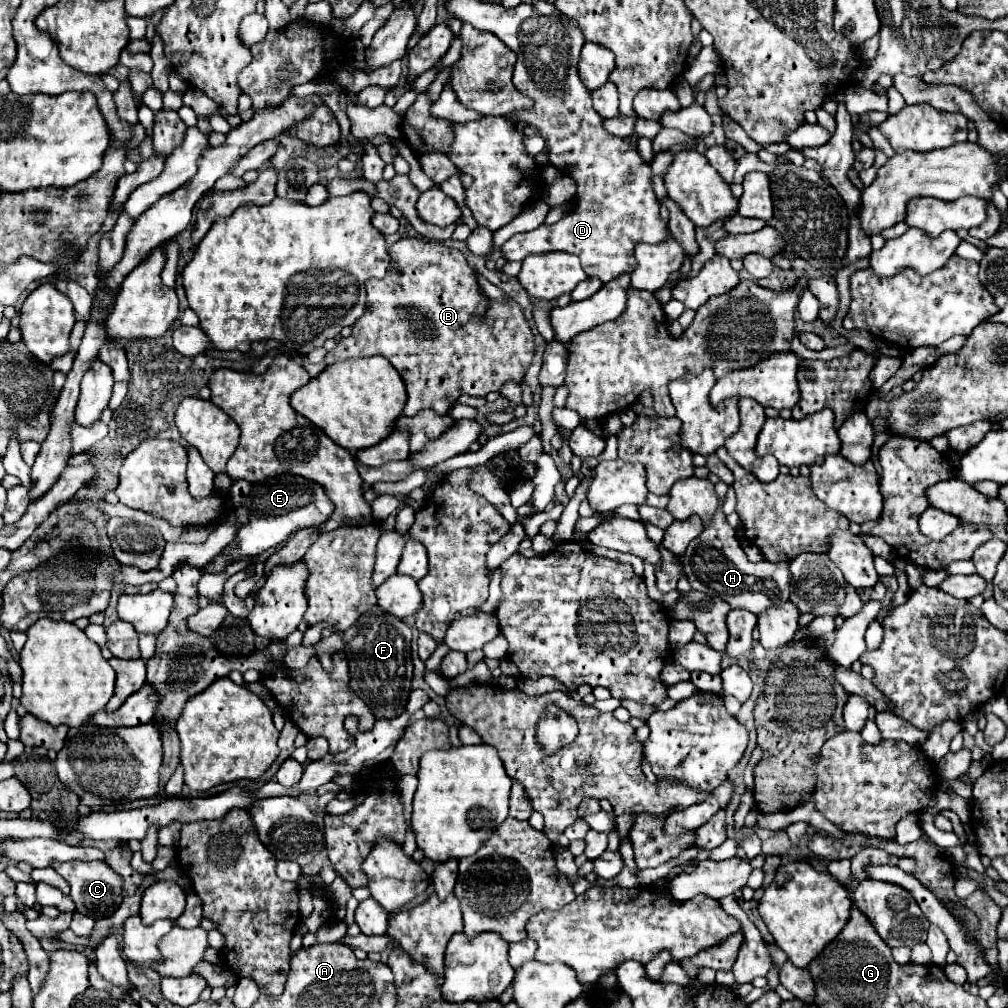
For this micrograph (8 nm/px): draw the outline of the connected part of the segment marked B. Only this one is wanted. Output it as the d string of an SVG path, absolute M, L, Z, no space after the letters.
M400 238L388 248L388 252L392 262L386 278L372 278L366 282L368 310L352 326L352 334L348 338L340 338L336 348L326 354L326 364L376 354L384 356L400 372L406 384L406 416L414 416L424 408L448 412L462 394L486 398L488 392L498 392L504 382L520 382L524 378L534 358L534 334L530 332L522 308L510 298L508 302L498 304L484 296L476 286L474 270L458 248L426 238Z

